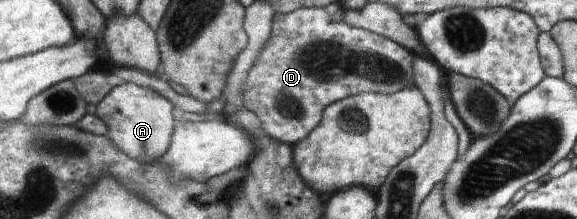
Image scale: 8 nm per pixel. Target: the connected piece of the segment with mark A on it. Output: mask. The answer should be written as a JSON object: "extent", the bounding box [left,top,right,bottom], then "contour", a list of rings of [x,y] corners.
{"extent":[97,82,175,164],"contour":[[[115,82],[114,89],[97,107],[97,114],[110,126],[108,136],[124,153],[141,164],[152,164],[164,157],[175,131],[174,105],[149,87],[133,82]]]}

